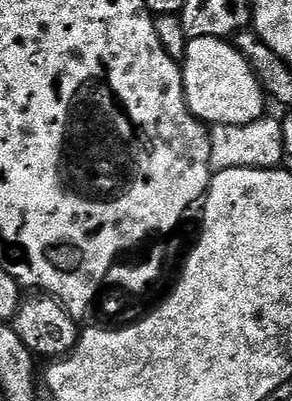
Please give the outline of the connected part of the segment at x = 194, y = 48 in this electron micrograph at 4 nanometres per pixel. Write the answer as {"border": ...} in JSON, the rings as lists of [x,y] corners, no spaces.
{"border":[[[193,38],[182,61],[184,91],[190,112],[205,124],[250,124],[265,117],[266,95],[252,66],[231,41],[223,38]]]}

